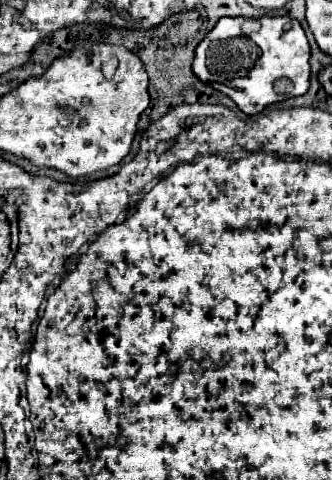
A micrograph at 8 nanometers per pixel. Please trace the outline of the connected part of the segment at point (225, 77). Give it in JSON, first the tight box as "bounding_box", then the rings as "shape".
{"bounding_box":[194,17,310,115],"shape":[[[222,17],[214,29],[198,43],[194,51],[194,73],[202,83],[208,83],[216,91],[228,95],[236,107],[246,115],[256,115],[272,103],[286,101],[290,97],[304,95],[310,85],[310,45],[302,25],[292,17]]]}

